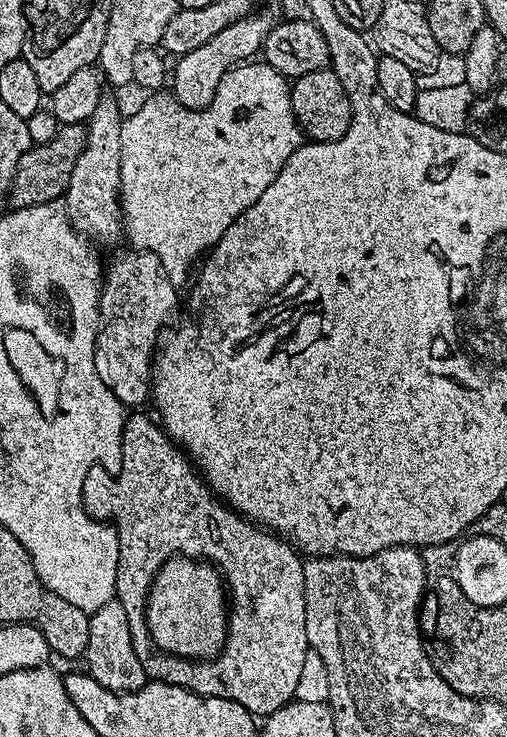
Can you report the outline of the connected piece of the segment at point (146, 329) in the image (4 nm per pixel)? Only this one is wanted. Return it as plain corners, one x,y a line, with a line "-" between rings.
139,250
127,251
118,253
109,264
107,261
106,271
102,276
102,283
100,285
100,326
96,334
96,365
98,366
98,376
102,378
102,382
106,382
110,386
110,390
114,390
114,394
125,406
140,406
143,405
140,404
143,400
145,403
149,399
152,391
152,366
156,349
162,339
162,333
173,323
172,315
176,312
176,288
172,285
175,284
173,277
166,274
166,266
162,266
162,262
153,252
142,252

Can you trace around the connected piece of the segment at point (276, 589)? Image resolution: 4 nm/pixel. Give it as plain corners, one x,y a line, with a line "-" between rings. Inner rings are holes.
144,410
133,411
136,413
133,416
131,413
125,419
122,434
124,457
115,475
97,466
89,470
82,482
82,502
88,515
96,520
111,522
118,534
118,574
114,598
122,602
122,610
126,610
130,634
134,638
134,654
138,654
138,662
142,662
142,670
146,670
149,681
182,686
199,696
238,702
238,706
256,718
274,714
274,710
293,703
298,690
298,677
310,650
306,638
306,590
301,553
287,540
252,523
217,498
196,465
188,459
188,453
170,439
151,415
148,417
140,411
-
192,524
216,524
208,532
208,548
212,551
211,559
218,565
226,581
227,595
230,597
228,636
224,648
212,659
205,660
175,656
160,649
147,626
147,598
152,580
166,561
192,552

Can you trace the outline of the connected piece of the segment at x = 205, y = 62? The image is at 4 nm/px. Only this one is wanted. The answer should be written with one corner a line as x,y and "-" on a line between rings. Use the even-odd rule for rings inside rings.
268,4
265,8
259,8
238,18
238,22
234,22
234,26
226,26
226,30
214,34
214,38
210,38
210,42
198,46
198,50
190,50
190,54
179,57
175,61
176,69
173,72
171,69
170,72
170,92
183,108
189,110
205,108
214,98
214,94
218,90
218,82
222,77
241,62
251,61
255,57
252,55
255,52
257,55
263,49
266,34
270,34
270,30
274,30
274,26
280,23
282,13
276,4

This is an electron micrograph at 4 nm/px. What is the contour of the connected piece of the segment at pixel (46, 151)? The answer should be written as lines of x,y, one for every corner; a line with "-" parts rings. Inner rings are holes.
61,124
50,142
33,144
31,148
28,148
18,162
18,170
14,174
8,191
8,204
13,209
17,209
59,201
67,193
70,186
70,174
74,174
78,154
82,154
85,142
84,124

